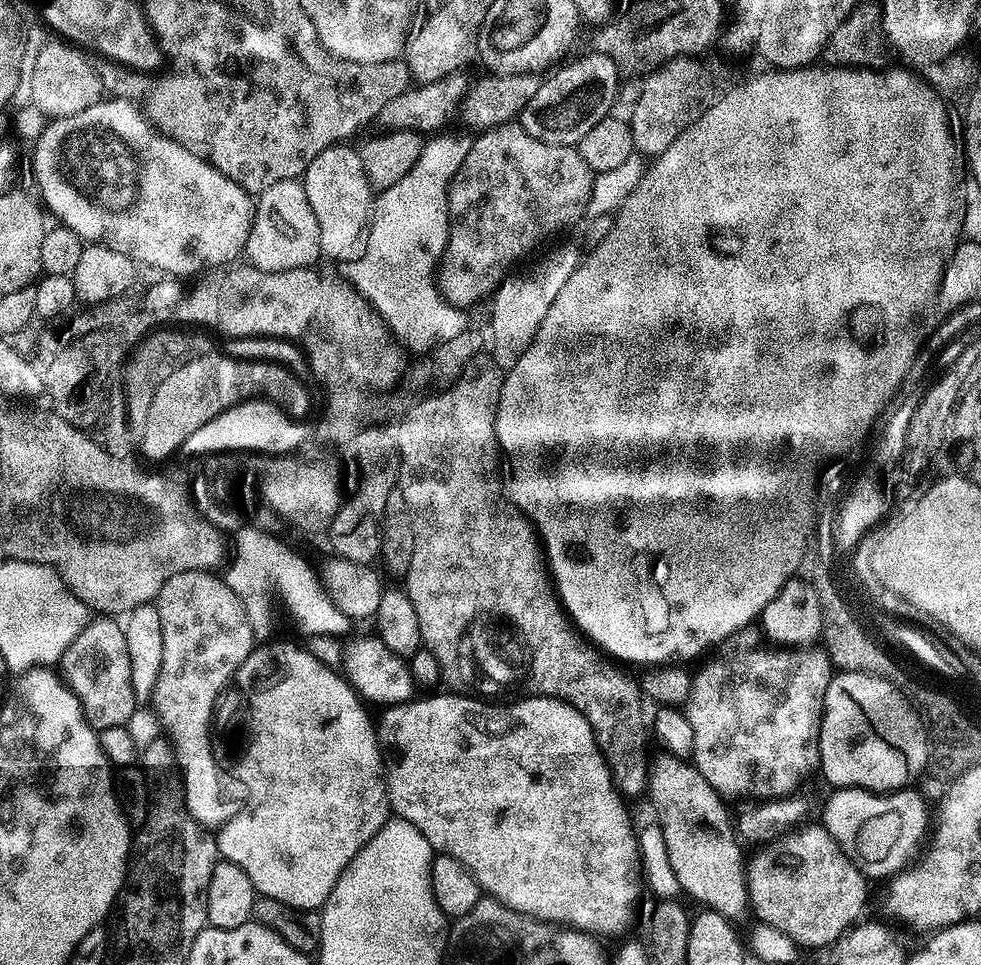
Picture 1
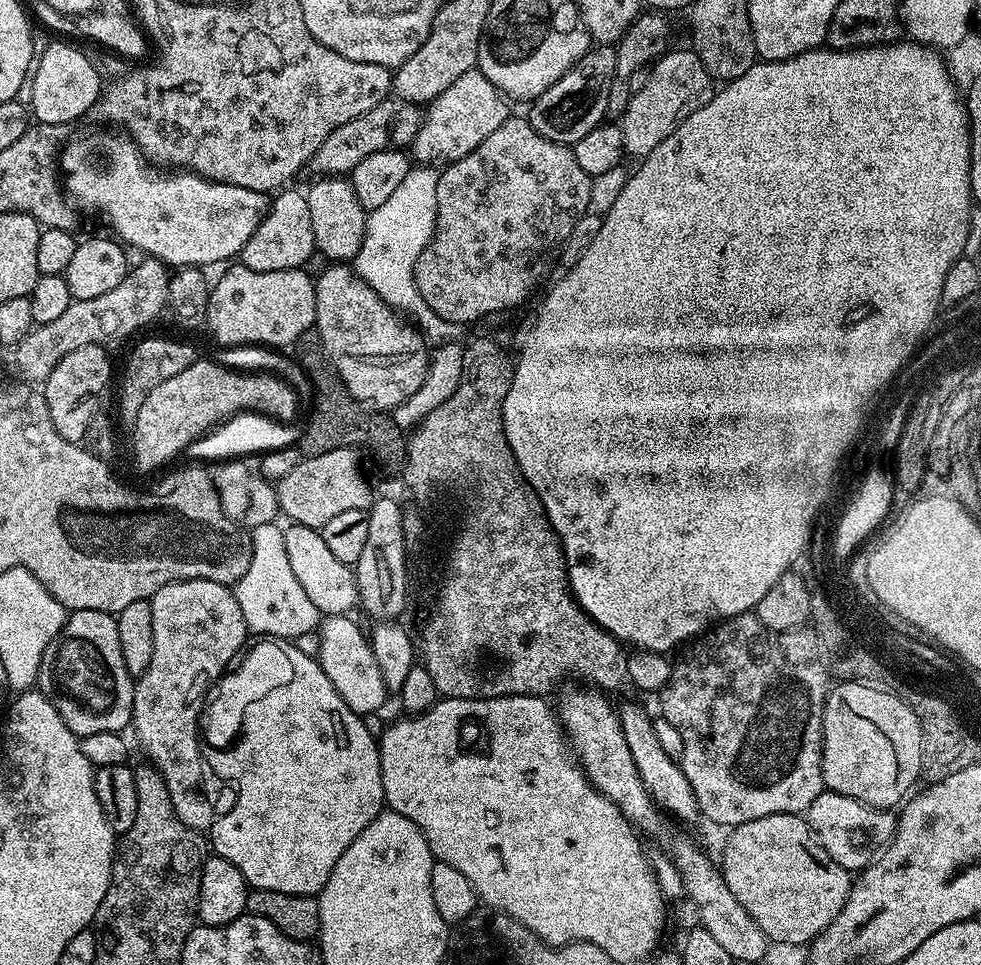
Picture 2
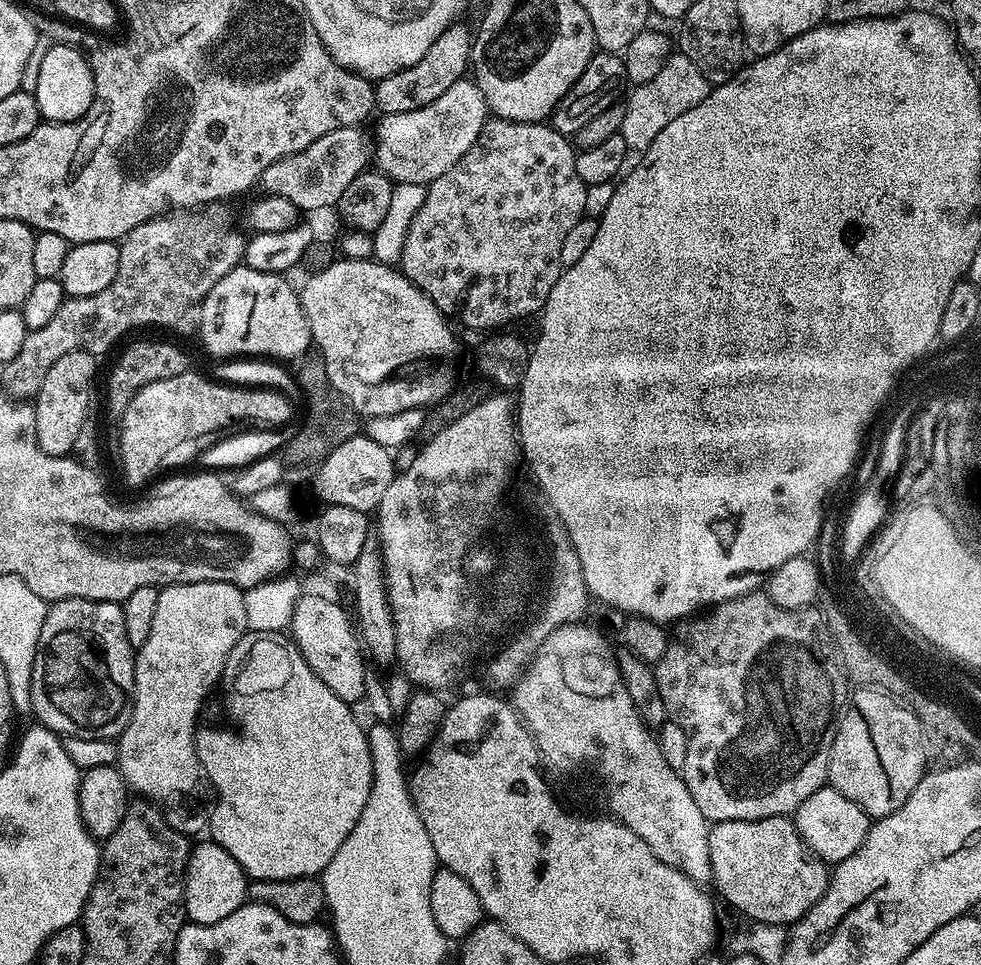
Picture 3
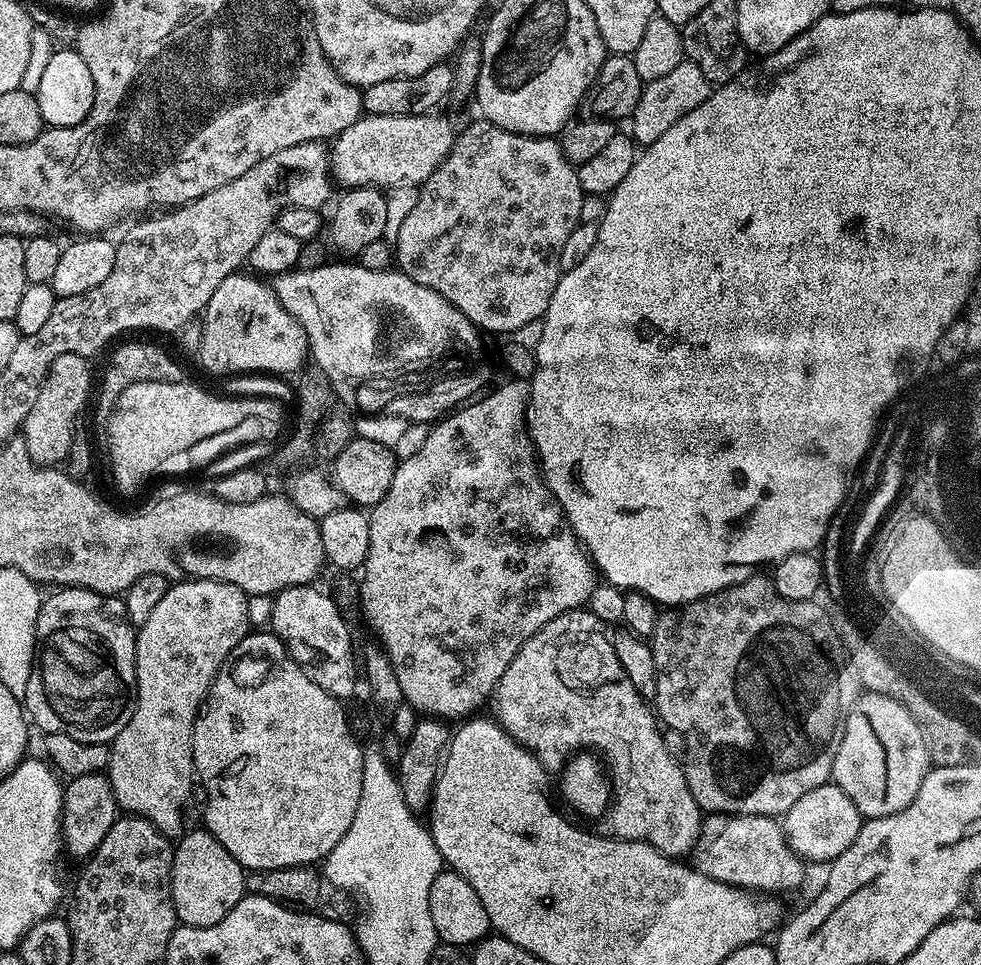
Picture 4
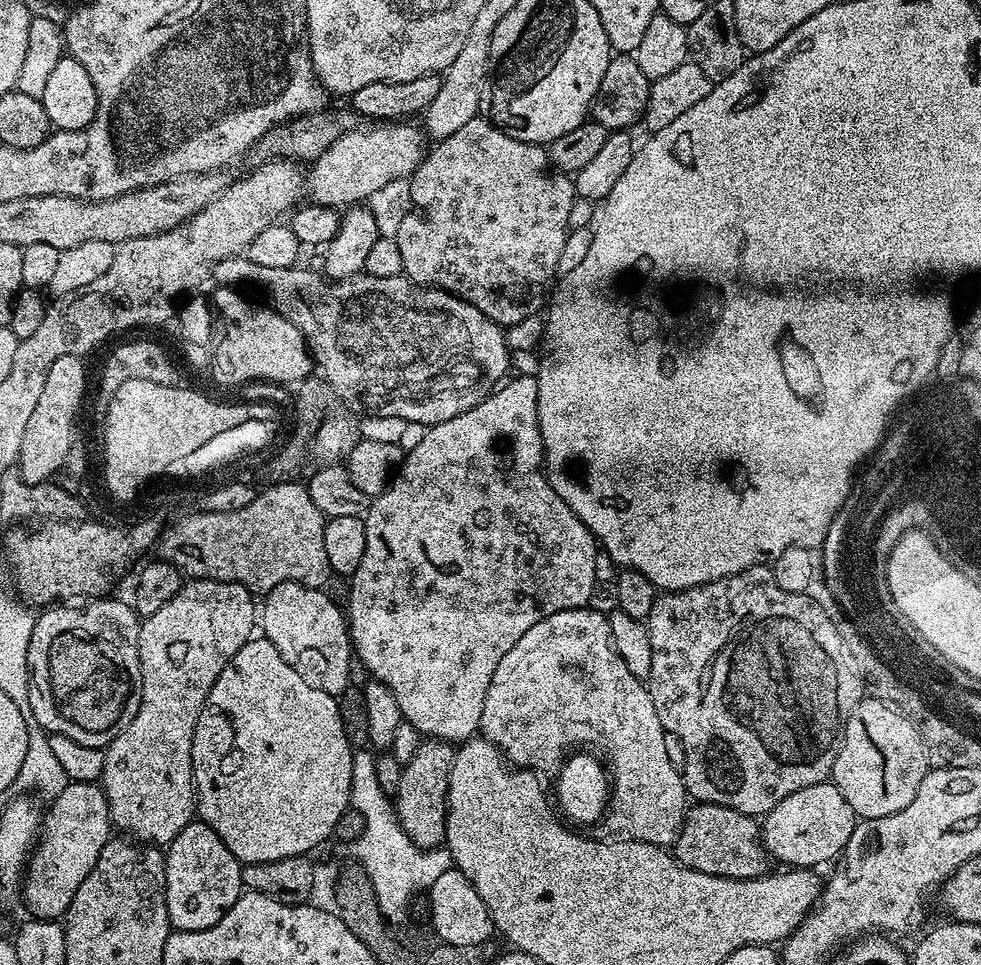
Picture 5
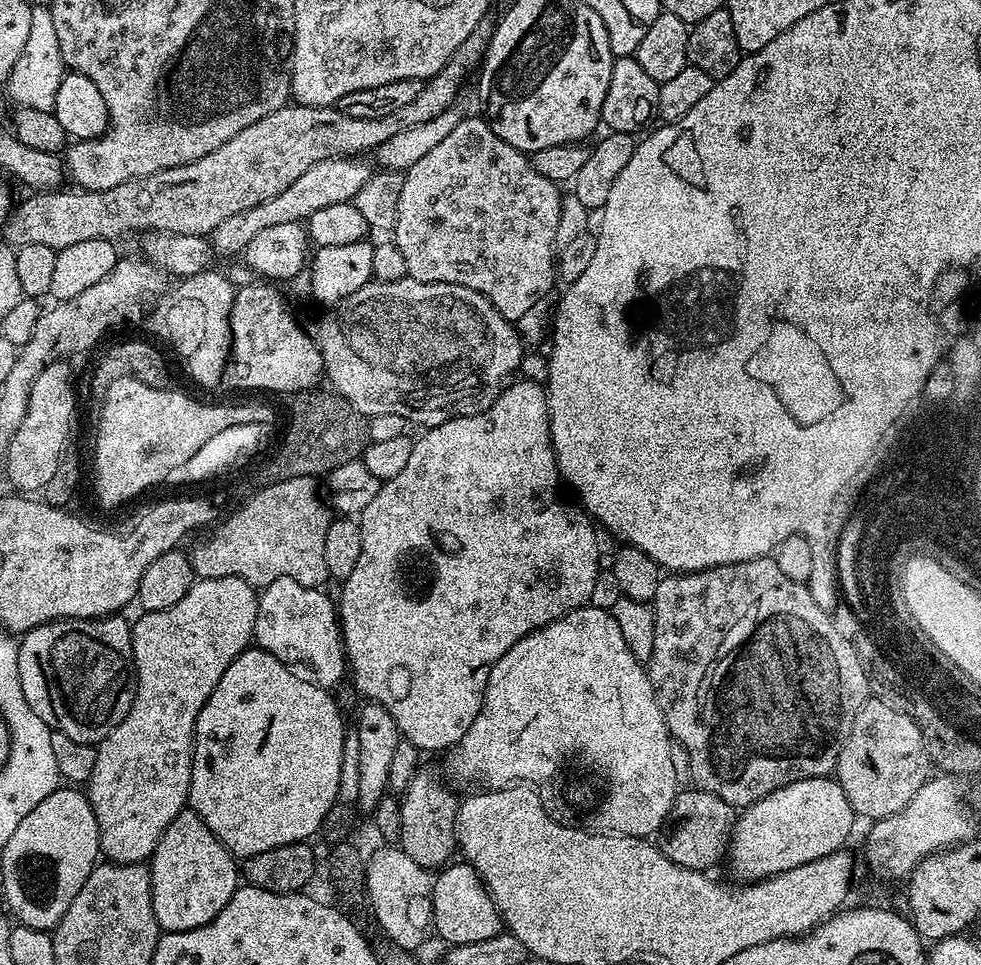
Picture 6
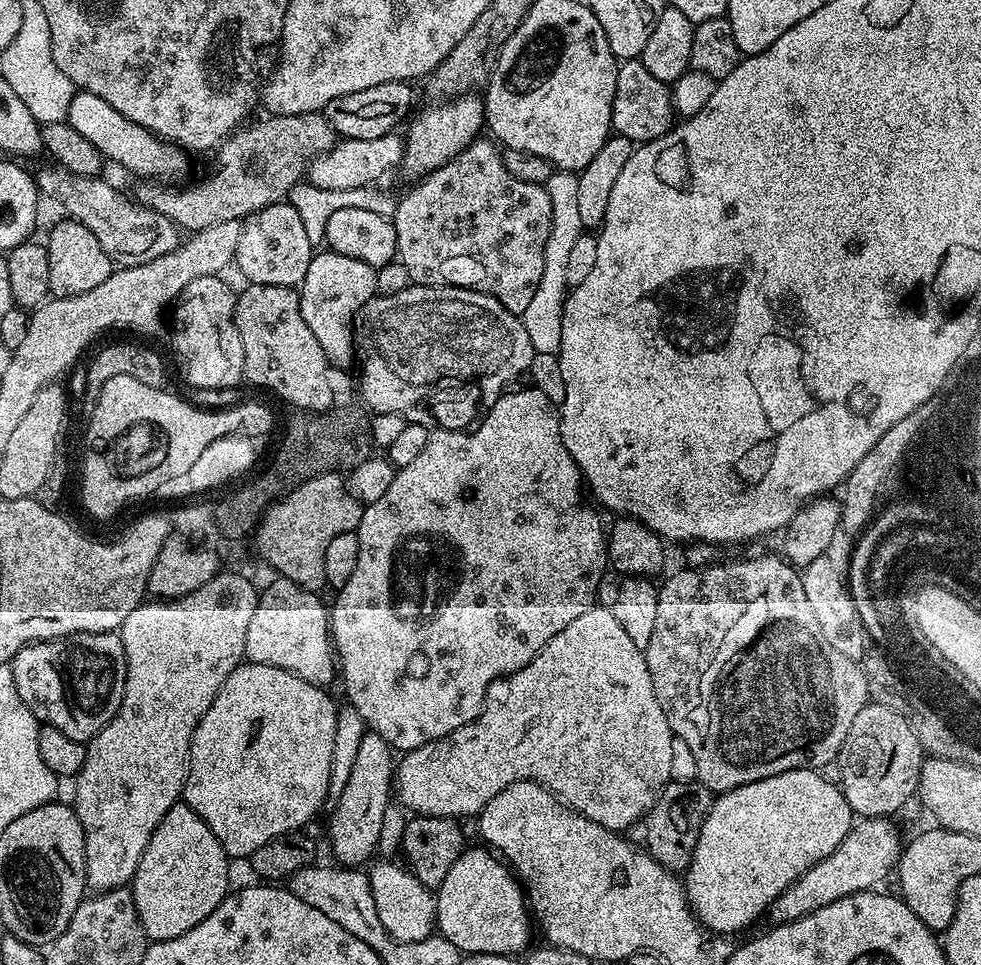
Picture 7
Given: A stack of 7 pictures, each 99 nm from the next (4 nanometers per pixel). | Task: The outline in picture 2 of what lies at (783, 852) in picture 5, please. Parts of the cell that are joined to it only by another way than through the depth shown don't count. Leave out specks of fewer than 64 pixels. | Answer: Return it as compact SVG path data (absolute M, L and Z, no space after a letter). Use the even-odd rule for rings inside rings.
M827 790L814 798L814 802L808 807L806 819L826 854L830 854L830 858L834 858L838 866L849 870L867 868L877 853L892 839L897 822L897 817L891 811L859 804L854 798Z

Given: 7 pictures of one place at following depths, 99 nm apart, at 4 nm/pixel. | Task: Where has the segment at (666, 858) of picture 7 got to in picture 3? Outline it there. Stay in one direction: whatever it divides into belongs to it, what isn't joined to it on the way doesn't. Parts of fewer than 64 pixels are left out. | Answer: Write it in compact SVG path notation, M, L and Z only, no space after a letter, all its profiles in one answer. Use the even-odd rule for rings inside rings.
M767 816L761 820L721 820L713 823L708 829L708 841L710 842L710 866L712 867L712 880L720 887L724 900L732 908L737 908L744 916L749 916L749 921L758 923L780 924L791 926L809 912L822 898L822 894L828 888L830 868L825 861L821 860L815 852L808 849L808 844L798 834L795 823L787 816Z

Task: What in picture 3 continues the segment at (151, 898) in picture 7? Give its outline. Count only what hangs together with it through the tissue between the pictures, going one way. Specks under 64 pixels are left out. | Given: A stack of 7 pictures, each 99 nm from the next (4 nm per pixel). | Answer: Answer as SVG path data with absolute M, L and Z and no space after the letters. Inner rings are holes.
M204 838L201 844L193 843L188 854L188 871L184 874L184 911L187 919L194 924L213 924L222 922L222 918L230 918L234 910L238 910L248 900L249 877L244 875L242 866L222 850L211 838Z

